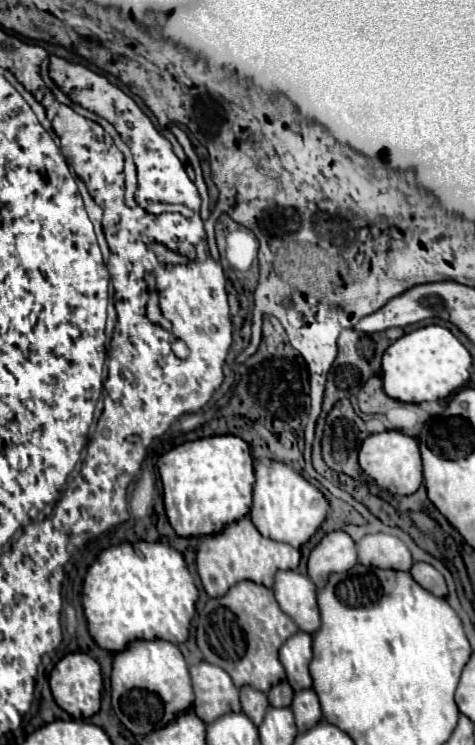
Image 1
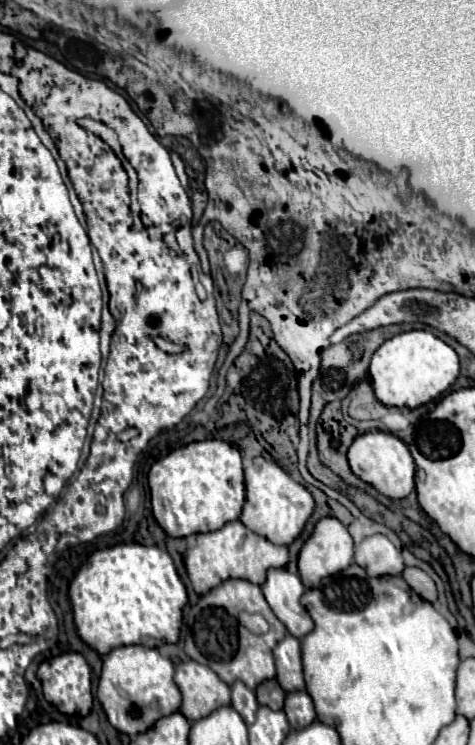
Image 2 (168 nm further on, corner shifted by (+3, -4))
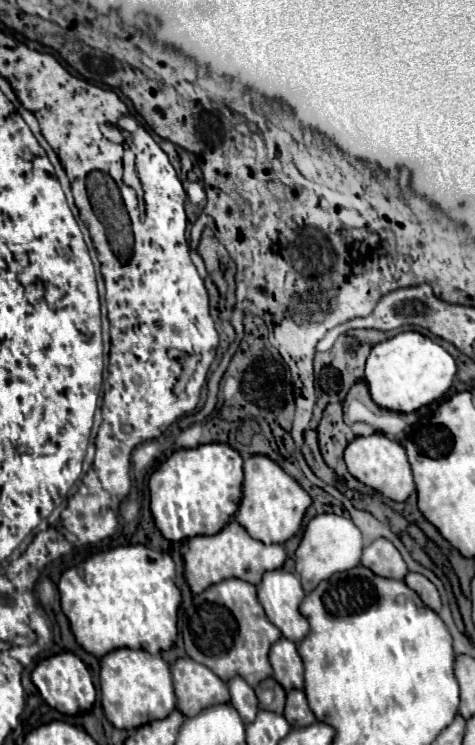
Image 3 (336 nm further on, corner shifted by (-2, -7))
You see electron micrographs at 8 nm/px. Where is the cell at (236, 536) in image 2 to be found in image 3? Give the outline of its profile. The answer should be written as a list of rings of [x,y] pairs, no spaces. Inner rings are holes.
[[[230,520],[214,536],[188,538],[188,552],[184,554],[184,576],[190,590],[194,594],[200,594],[204,588],[226,578],[240,578],[250,584],[260,584],[264,572],[282,568],[284,560],[286,552],[280,544],[266,546],[264,542],[250,538],[250,534],[236,520]]]

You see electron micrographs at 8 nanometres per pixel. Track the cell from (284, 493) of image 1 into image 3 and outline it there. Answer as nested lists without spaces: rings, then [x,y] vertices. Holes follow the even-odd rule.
[[[254,454],[244,462],[242,500],[234,518],[252,538],[264,544],[284,544],[300,528],[310,502],[310,496],[274,460],[264,454]]]

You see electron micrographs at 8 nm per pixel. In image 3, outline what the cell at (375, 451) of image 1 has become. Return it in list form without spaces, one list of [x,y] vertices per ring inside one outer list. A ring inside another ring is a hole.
[[[372,434],[372,436],[358,436],[348,444],[344,450],[344,462],[348,464],[348,472],[358,478],[362,484],[378,490],[390,500],[404,502],[414,492],[414,478],[412,468],[408,464],[406,452],[400,442],[388,440],[384,434]]]

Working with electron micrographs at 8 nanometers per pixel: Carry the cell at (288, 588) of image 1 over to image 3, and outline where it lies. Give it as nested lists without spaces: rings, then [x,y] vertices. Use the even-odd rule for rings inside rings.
[[[286,570],[266,572],[258,584],[258,600],[268,620],[282,632],[284,638],[298,644],[310,632],[308,620],[300,614],[304,590],[300,578]]]

